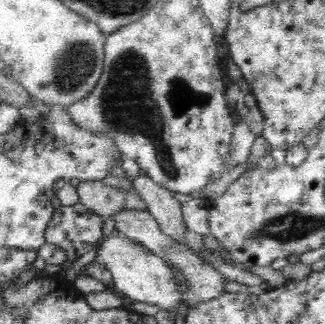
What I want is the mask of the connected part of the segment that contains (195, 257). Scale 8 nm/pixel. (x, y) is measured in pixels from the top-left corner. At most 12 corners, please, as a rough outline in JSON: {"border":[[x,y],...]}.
{"border":[[151,213],[113,216],[120,235],[168,262],[188,307],[228,293],[226,276]]}

